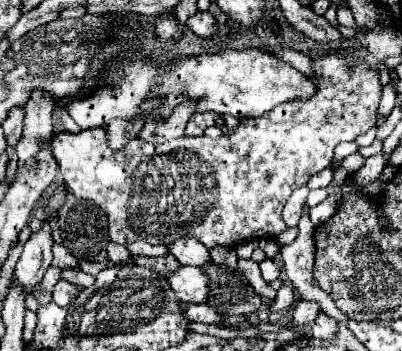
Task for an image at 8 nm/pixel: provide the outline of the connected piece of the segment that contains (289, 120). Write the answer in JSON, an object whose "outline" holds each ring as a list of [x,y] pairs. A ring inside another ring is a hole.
{"outline":[[[328,54],[324,58],[312,60],[312,68],[320,76],[314,98],[306,102],[298,100],[280,104],[258,118],[244,118],[234,132],[218,140],[204,136],[184,136],[164,144],[148,144],[132,138],[122,150],[110,150],[106,128],[80,130],[78,134],[54,134],[50,148],[60,166],[60,178],[74,196],[86,198],[108,212],[108,232],[112,242],[118,244],[136,240],[148,244],[166,244],[166,234],[176,234],[176,238],[196,238],[208,250],[212,250],[220,246],[236,246],[246,238],[274,238],[286,230],[280,212],[288,196],[296,188],[304,186],[310,176],[332,164],[334,148],[342,140],[354,142],[360,134],[376,124],[376,108],[380,102],[382,84],[378,72],[372,70],[366,60],[354,60],[350,56],[338,58],[336,54]],[[212,180],[216,180],[214,188],[210,186]]]}

